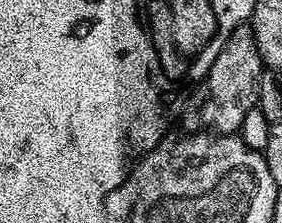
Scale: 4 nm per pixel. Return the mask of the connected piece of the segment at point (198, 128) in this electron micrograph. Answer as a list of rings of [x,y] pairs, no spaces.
[[[246,25],[238,27],[228,37],[224,49],[220,49],[216,61],[212,61],[212,69],[208,69],[205,77],[189,92],[180,112],[180,123],[186,126],[183,128],[190,133],[215,135],[241,132],[245,115],[257,104],[258,82],[263,70],[253,30]]]

